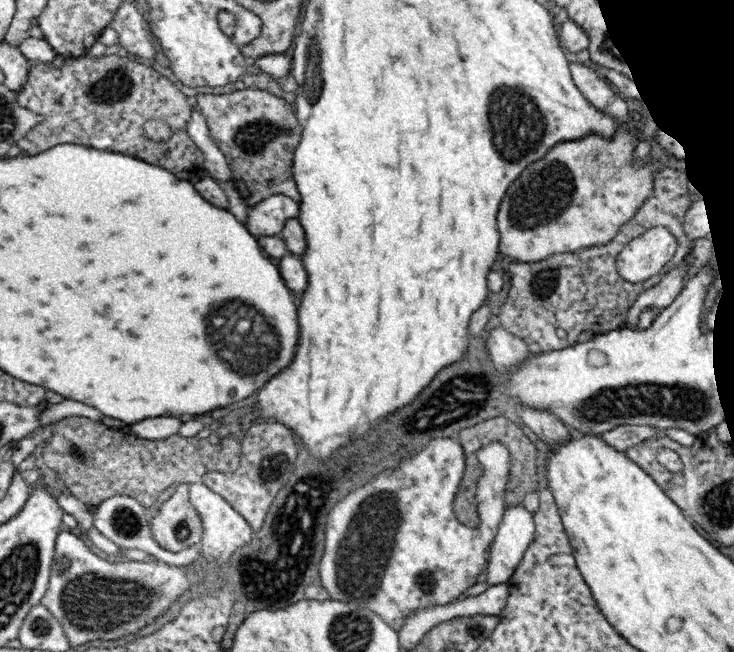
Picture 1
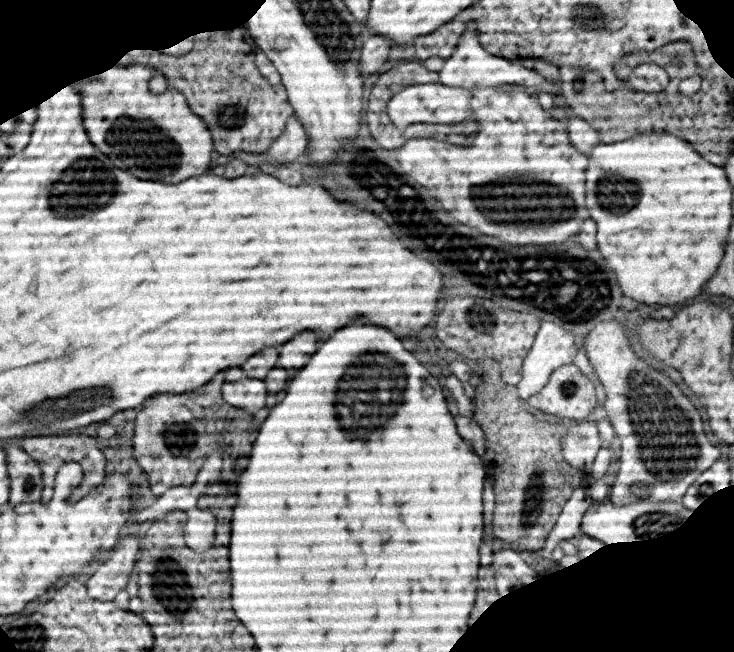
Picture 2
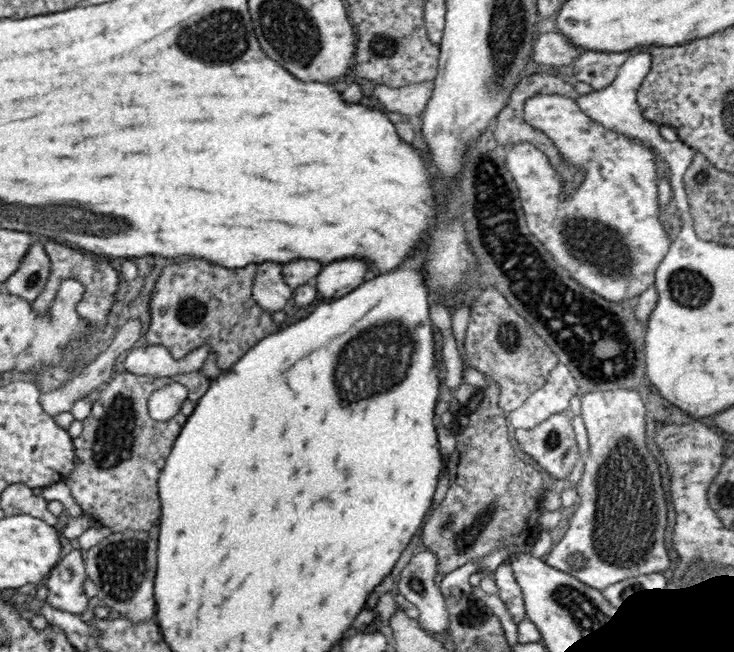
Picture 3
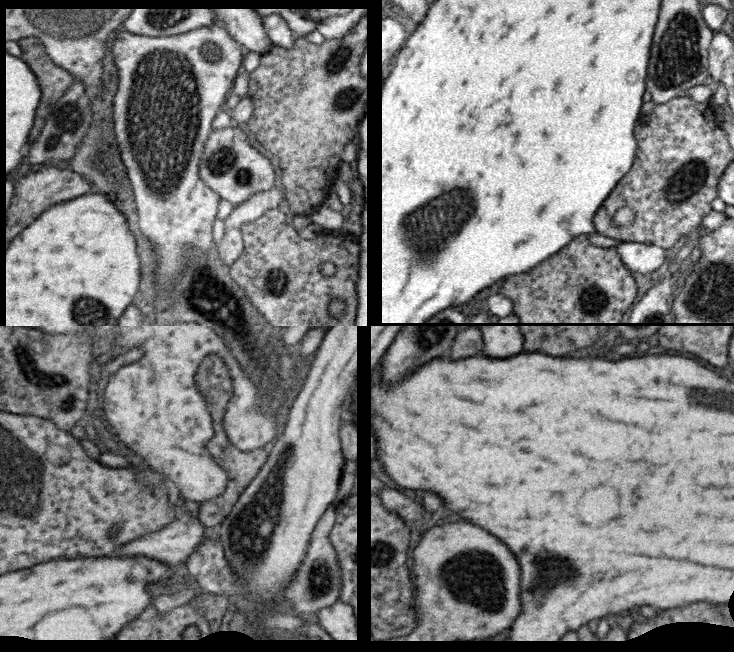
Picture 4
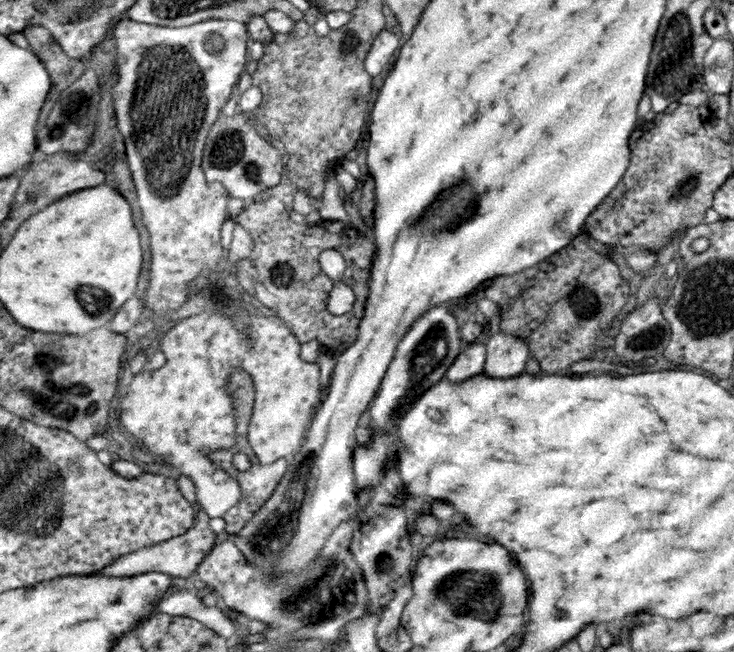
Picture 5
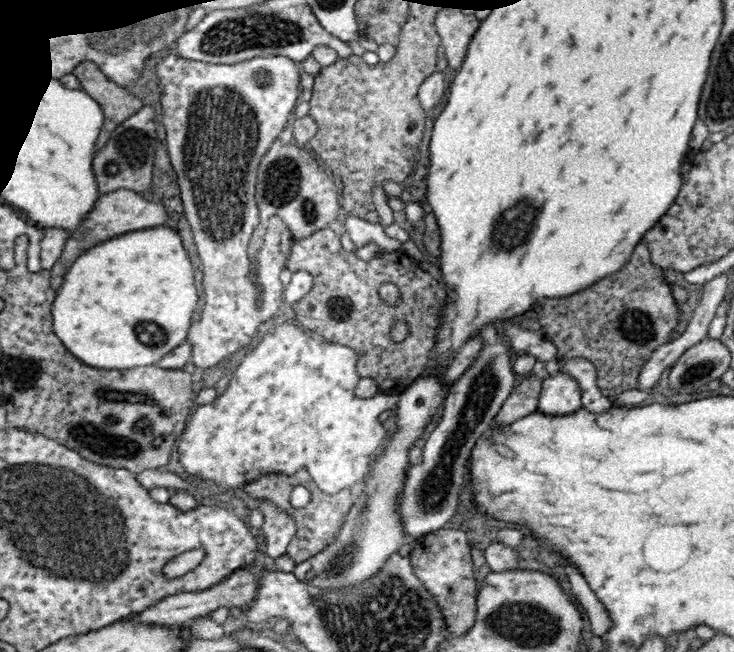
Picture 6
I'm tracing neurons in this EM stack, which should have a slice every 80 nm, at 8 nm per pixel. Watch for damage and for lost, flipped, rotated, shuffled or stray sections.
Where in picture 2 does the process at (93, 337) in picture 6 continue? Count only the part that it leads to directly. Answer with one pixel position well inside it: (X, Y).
(662, 216)

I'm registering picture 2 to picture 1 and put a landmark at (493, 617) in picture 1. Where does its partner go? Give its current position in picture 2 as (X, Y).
(560, 62)

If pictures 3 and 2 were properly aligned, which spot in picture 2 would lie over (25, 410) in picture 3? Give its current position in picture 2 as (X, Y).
(81, 607)

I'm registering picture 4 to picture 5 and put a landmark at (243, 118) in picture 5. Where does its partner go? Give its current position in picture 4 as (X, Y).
(238, 125)

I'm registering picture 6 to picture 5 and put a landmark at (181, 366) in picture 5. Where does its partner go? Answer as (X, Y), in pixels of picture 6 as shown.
(239, 403)

